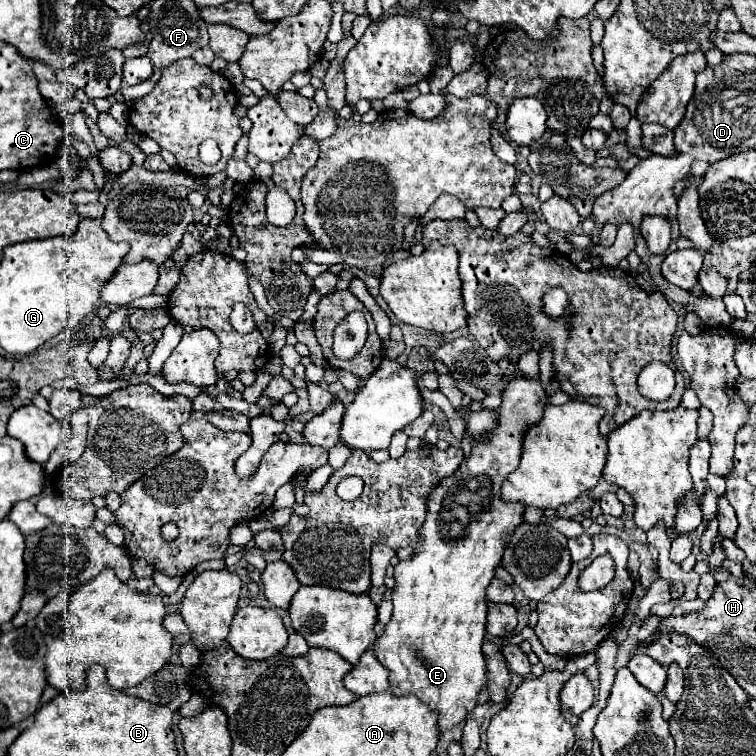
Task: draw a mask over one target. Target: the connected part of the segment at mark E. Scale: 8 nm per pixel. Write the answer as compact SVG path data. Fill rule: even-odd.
M520 374L504 386L502 404L498 408L498 424L482 440L476 440L470 458L466 458L452 476L444 478L440 486L428 494L428 514L422 528L418 530L418 544L414 554L408 560L400 560L400 564L394 568L394 612L382 634L376 638L374 652L378 660L390 670L392 694L414 694L430 708L440 710L440 728L452 728L454 724L460 724L462 718L466 718L468 712L478 704L478 696L488 682L488 668L482 654L488 612L486 588L494 578L494 570L502 564L502 554L512 538L512 532L524 522L522 514L526 510L526 506L518 502L504 502L500 486L504 478L518 468L524 434L540 422L546 408L546 398L548 392L542 386L540 376L528 378Z

